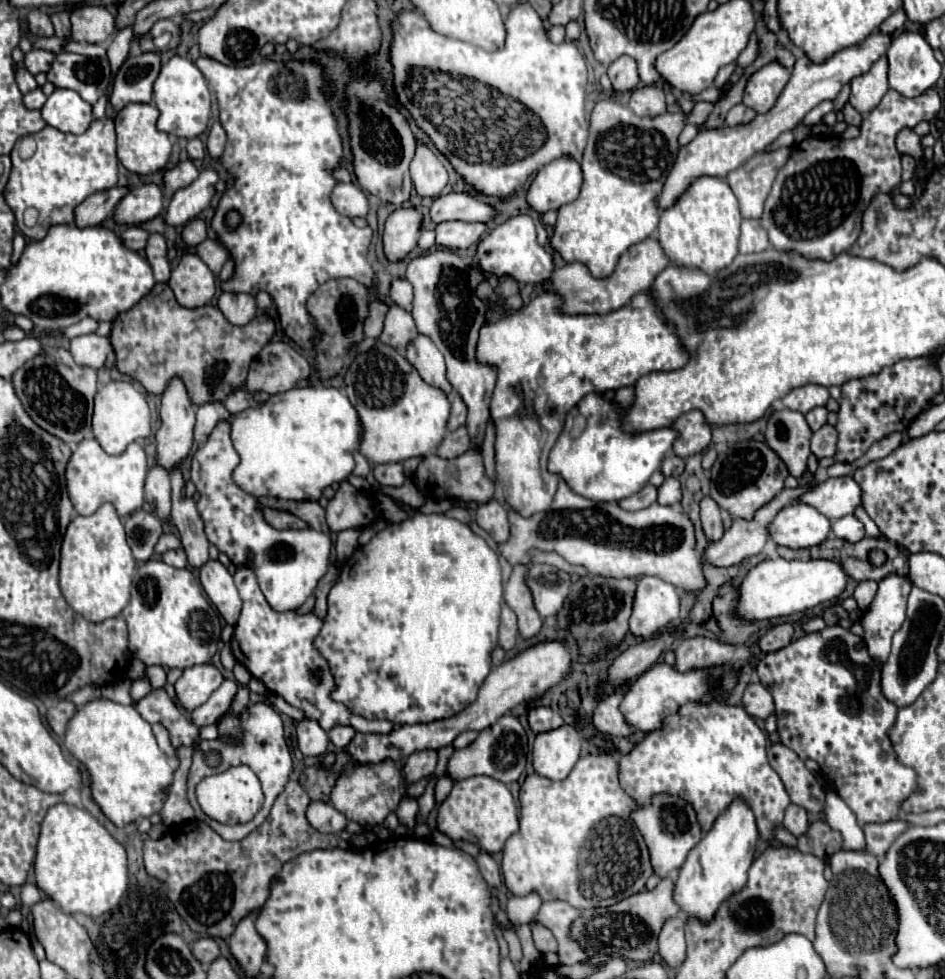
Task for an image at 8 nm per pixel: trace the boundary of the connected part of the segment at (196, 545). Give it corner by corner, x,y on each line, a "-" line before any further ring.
173,469
169,473
171,487
173,487
173,523
179,529
181,545
187,555
187,563
195,569
201,569
209,561
209,541
203,531
203,521
195,509
193,499
183,497
183,475
181,469

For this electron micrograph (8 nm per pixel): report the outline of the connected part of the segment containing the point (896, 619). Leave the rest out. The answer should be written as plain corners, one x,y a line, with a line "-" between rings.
887,575
885,579
879,581
879,589
877,589
877,595
871,603
871,607
863,613
861,617
861,625
863,625
863,641
867,643
867,649
869,649
869,655
879,661
879,663
885,663
887,657
889,657
889,649
891,649
891,637
893,633
897,633
907,617
907,597
909,597
909,591
911,591
911,581
909,577
899,577
899,575

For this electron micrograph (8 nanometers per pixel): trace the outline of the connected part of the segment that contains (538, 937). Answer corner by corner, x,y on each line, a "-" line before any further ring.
533,925
533,941
535,941
535,947
539,949
541,955
557,953
557,941
549,929
545,929
541,925

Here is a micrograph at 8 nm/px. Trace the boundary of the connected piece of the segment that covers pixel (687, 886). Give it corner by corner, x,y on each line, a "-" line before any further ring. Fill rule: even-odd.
733,801
733,805
729,805
721,817
717,817
713,829
707,831
703,839
689,851
683,867
679,869
673,899
687,915
687,919
699,919
705,925
711,923
723,901
745,887
747,871
755,857
757,839
759,833
753,811
749,805
745,805
745,801

